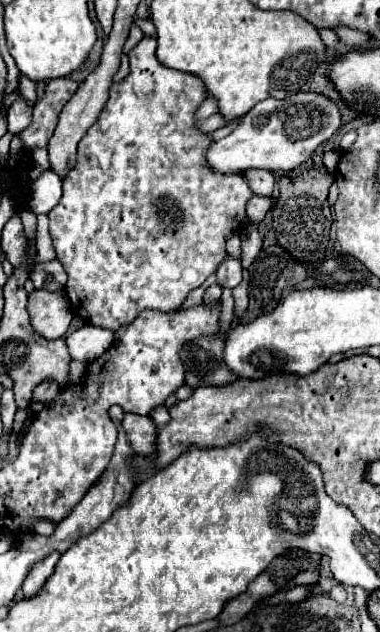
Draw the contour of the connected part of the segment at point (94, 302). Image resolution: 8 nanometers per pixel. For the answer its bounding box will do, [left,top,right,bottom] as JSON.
[48,36,252,332]

